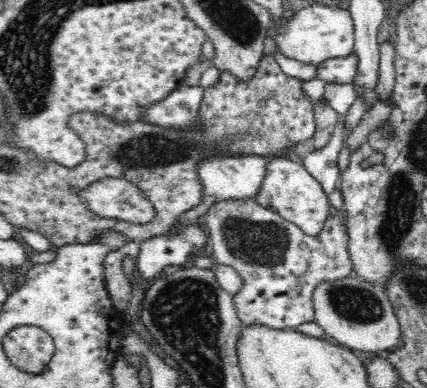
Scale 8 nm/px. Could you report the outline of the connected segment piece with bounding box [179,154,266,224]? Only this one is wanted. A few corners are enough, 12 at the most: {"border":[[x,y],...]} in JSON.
{"border":[[212,154],[198,162],[202,200],[179,222],[202,218],[214,203],[250,199],[266,158]]}

